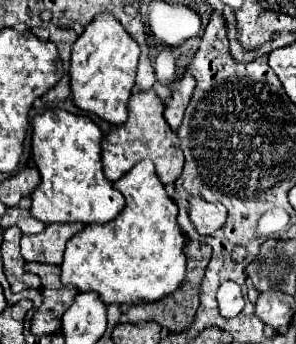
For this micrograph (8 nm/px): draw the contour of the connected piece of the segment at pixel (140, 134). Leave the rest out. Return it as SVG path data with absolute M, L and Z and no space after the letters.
M133 91L127 103L129 117L123 125L113 127L101 143L101 161L103 171L109 181L117 181L123 173L129 171L137 161L151 159L155 165L155 173L163 183L173 183L183 169L183 153L179 149L179 139L173 129L169 129L163 119L163 103L155 95L155 91Z

